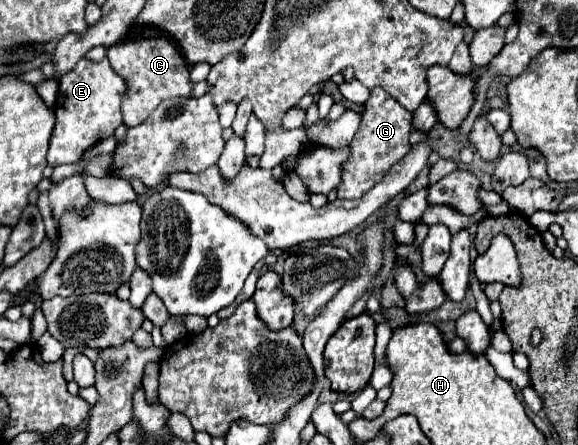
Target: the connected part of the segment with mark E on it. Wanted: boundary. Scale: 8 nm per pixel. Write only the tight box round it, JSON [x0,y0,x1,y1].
[47,58,125,166]

